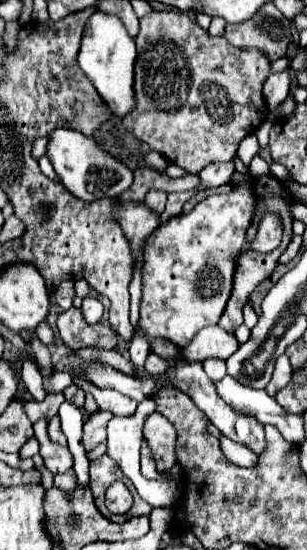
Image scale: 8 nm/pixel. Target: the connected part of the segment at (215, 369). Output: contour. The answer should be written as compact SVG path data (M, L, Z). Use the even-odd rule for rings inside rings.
M209 357L203 361L203 367L205 367L205 373L209 375L211 381L219 381L223 379L227 373L225 373L225 361L223 359L217 359L217 357Z

